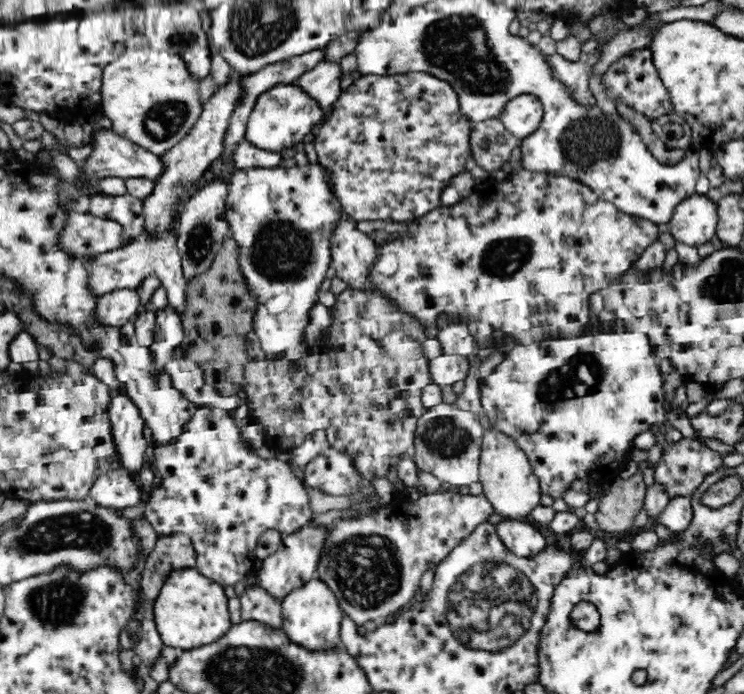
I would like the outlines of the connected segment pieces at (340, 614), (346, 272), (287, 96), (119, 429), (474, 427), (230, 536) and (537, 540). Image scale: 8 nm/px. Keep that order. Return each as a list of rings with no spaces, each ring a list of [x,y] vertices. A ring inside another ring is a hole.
[[[318,578],[305,582],[300,588],[290,591],[281,601],[283,630],[290,641],[310,651],[344,649],[340,638],[340,627],[345,613],[340,608],[336,595]]]
[[[340,219],[331,238],[331,262],[337,277],[349,288],[371,290],[370,273],[377,260],[377,246],[370,236],[358,230],[356,221]]]
[[[298,85],[274,86],[272,90],[256,98],[253,111],[249,114],[245,138],[248,143],[262,150],[281,153],[284,149],[295,148],[304,137],[312,132],[316,124],[324,120],[321,106]]]
[[[124,387],[122,394],[111,396],[107,413],[121,466],[135,476],[142,470],[146,456],[145,420]]]
[[[440,403],[418,418],[416,430],[414,432],[415,452],[412,458],[415,460],[420,471],[430,472],[447,487],[468,486],[473,482],[479,482],[479,462],[482,452],[482,438],[484,438],[485,428],[476,420],[471,412],[458,408],[455,403]]]
[[[198,407],[196,412],[192,415],[192,418],[182,426],[182,432],[173,440],[173,443],[154,447],[152,468],[155,472],[160,472],[162,482],[160,485],[155,486],[153,492],[149,495],[149,499],[146,502],[144,508],[145,518],[147,522],[154,528],[154,531],[161,535],[168,535],[172,533],[184,533],[191,538],[191,542],[194,546],[194,551],[197,555],[196,569],[200,571],[204,576],[211,578],[214,582],[221,584],[223,587],[234,586],[236,582],[240,582],[242,579],[250,573],[255,571],[254,561],[257,560],[255,555],[255,549],[260,535],[264,531],[278,530],[284,534],[291,534],[301,529],[302,526],[306,526],[312,520],[312,512],[310,511],[310,500],[307,494],[307,490],[303,485],[303,482],[292,473],[292,469],[288,463],[276,458],[262,459],[258,457],[246,447],[243,436],[241,435],[238,425],[235,423],[235,419],[231,416],[231,413],[222,408],[216,407]]]
[[[507,519],[495,526],[497,537],[519,558],[531,559],[547,546],[544,536],[524,519]]]

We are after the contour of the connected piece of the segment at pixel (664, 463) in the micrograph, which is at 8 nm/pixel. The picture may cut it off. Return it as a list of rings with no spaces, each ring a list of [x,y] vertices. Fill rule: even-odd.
[[[682,437],[678,442],[673,442],[663,449],[662,457],[655,466],[654,483],[666,486],[666,491],[668,491],[666,495],[670,501],[677,497],[690,499],[706,477],[716,468],[720,468],[722,459],[720,453],[710,449],[700,440]]]

